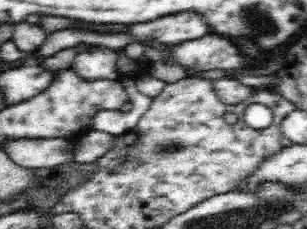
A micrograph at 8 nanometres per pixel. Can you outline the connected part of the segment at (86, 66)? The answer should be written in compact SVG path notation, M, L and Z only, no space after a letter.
M89 46L74 58L71 66L86 80L116 79L120 76L116 65L119 51L108 46Z

